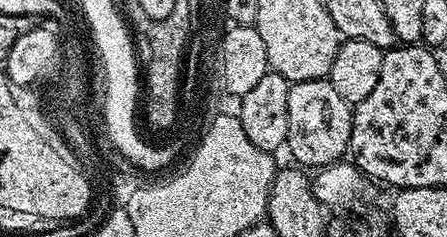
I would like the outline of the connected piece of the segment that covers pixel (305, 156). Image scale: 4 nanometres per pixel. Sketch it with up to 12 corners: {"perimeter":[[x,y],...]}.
{"perimeter":[[327,78],[291,84],[286,149],[321,169],[349,152],[353,110]]}

